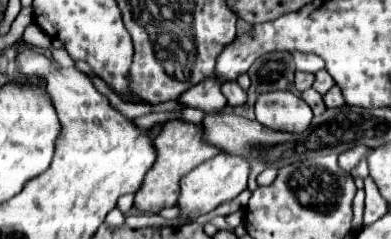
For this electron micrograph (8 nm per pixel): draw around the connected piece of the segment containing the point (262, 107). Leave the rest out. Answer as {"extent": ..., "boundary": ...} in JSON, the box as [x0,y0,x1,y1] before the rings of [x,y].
{"extent":[254,92,312,132],"boundary":[[[266,92],[254,104],[256,120],[280,132],[304,132],[312,120],[310,106],[292,92]]]}

